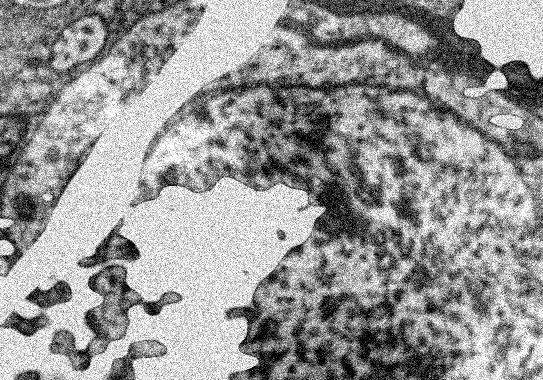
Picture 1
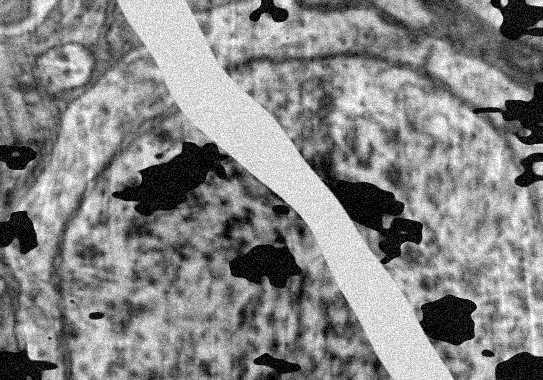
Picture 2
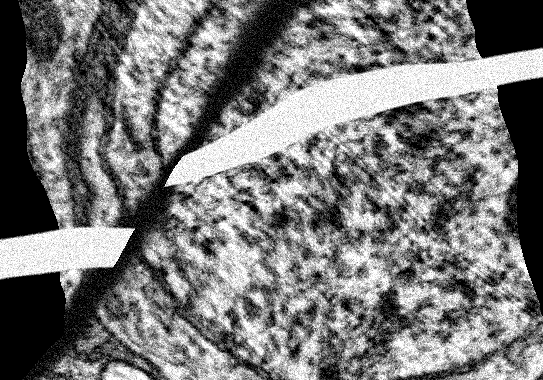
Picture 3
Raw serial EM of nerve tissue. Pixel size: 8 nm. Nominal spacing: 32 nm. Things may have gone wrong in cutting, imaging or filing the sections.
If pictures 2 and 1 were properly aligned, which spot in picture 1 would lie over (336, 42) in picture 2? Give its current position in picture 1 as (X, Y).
(341, 73)

